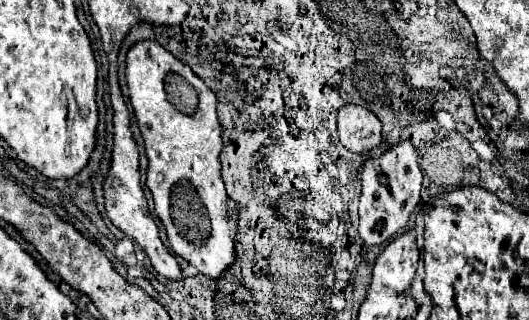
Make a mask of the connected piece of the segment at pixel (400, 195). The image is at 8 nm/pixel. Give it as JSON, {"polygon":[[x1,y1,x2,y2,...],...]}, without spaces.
{"polygon":[[403,140,377,158,369,158,361,170,361,202,359,202,359,236,365,246,381,246,401,228,419,202,423,172,417,164,417,152,411,140]]}

